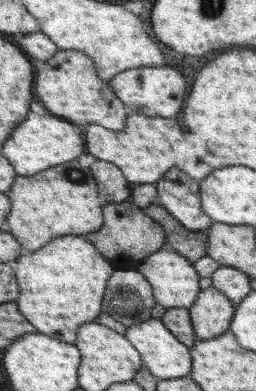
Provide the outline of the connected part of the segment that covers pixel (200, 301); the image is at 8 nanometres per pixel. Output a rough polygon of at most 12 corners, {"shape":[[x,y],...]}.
{"shape":[[214,287],[188,309],[197,339],[230,329],[235,306]]}

